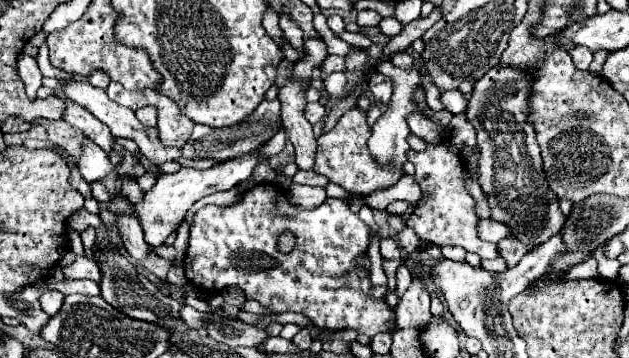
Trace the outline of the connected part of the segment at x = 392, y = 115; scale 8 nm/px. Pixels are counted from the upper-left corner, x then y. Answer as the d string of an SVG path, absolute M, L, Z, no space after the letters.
M383 60L383 62L377 64L377 70L379 70L381 74L385 74L387 78L391 78L393 94L391 94L387 111L375 122L375 126L373 126L373 136L369 138L369 150L371 150L373 158L375 158L379 164L397 164L397 166L403 166L403 164L407 162L407 152L409 152L407 136L411 134L411 130L409 130L409 126L407 126L407 116L413 114L413 112L419 112L419 114L425 114L427 118L432 119L445 128L449 125L453 115L445 109L439 112L421 112L421 110L417 108L415 92L417 92L419 88L423 88L423 78L421 78L421 72L419 72L419 68L417 68L415 64L413 64L409 70L403 70L403 68L393 66L391 62Z

